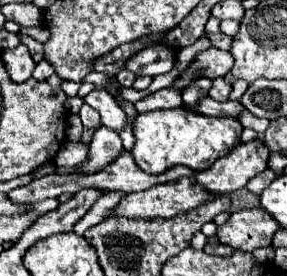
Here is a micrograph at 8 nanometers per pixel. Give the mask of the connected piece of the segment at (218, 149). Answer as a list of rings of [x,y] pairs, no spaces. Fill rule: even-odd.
[[[185,108],[153,110],[137,116],[133,124],[135,146],[131,150],[137,166],[147,174],[163,174],[173,166],[187,166],[193,172],[211,168],[211,164],[229,154],[241,138],[243,126],[235,118],[209,118]]]

